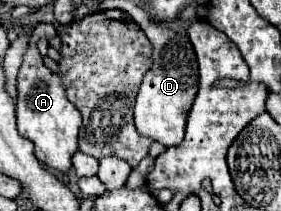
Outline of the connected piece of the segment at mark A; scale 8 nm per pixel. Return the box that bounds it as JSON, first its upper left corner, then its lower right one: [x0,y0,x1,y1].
[16,22,82,172]

